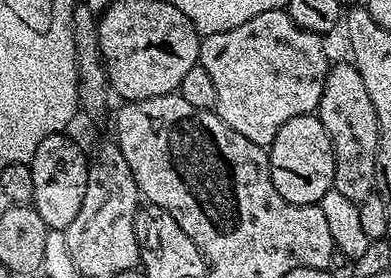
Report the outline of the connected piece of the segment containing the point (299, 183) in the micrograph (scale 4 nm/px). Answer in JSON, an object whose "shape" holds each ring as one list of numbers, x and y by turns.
{"shape":[[317,114,292,117,276,133,268,148,270,180,284,201,296,205,321,204,334,185,334,150]]}

